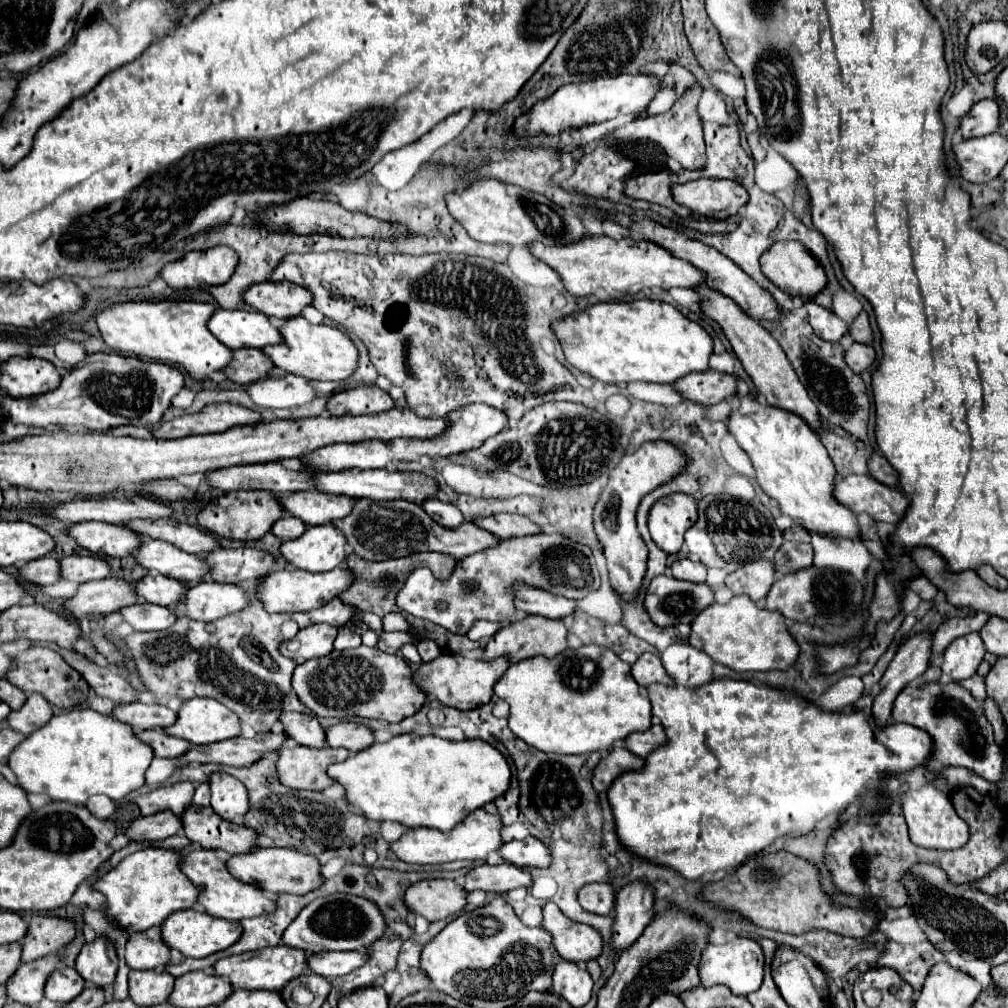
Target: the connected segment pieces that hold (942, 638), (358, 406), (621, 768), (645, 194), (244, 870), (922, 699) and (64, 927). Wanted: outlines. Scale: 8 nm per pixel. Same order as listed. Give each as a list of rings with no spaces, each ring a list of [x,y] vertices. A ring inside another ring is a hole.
[[[976,612],[976,614],[972,614],[972,616],[966,616],[966,618],[948,618],[946,622],[942,622],[940,626],[938,626],[938,630],[936,630],[936,634],[934,634],[934,654],[932,654],[932,658],[936,656],[936,654],[940,654],[940,652],[944,652],[944,648],[952,642],[952,640],[956,640],[958,636],[966,636],[966,634],[970,634],[970,632],[978,632],[986,622],[988,622],[988,614],[986,612]]]
[[[358,386],[350,390],[336,392],[328,398],[326,408],[336,408],[330,412],[332,416],[344,416],[344,414],[380,414],[390,408],[394,408],[392,398],[380,390],[378,386]]]
[[[612,748],[608,758],[604,758],[596,768],[594,768],[594,788],[598,792],[606,792],[612,780],[616,780],[622,772],[630,770],[642,770],[644,768],[644,758],[634,756],[626,748]]]
[[[652,172],[652,174],[632,176],[624,182],[624,194],[630,198],[636,198],[636,200],[646,200],[652,204],[666,206],[666,208],[674,210],[676,216],[682,216],[682,218],[692,216],[692,212],[688,208],[674,202],[672,192],[670,192],[668,172]]]
[[[258,848],[250,854],[242,856],[230,856],[228,858],[228,870],[242,882],[256,884],[266,892],[272,894],[308,894],[324,884],[324,878],[320,876],[320,862],[312,854],[296,852],[296,850],[284,850],[284,848]]]
[[[926,682],[918,688],[906,686],[894,702],[892,718],[894,722],[906,722],[926,730],[934,738],[934,758],[944,766],[970,768],[992,784],[1004,780],[1004,752],[994,740],[984,706],[958,682]]]
[[[32,916],[24,938],[22,962],[32,962],[58,952],[76,936],[76,924],[58,916]]]

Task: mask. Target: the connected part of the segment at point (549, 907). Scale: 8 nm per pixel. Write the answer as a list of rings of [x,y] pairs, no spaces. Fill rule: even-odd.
[[[546,902],[542,926],[552,934],[554,946],[564,960],[588,962],[602,952],[602,934],[590,926],[568,922],[554,902]]]

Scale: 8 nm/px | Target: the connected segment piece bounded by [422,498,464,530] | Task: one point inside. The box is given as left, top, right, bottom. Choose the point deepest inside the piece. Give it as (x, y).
(447, 514)

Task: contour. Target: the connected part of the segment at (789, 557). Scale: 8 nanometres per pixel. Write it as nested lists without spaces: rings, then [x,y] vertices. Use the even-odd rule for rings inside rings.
[[[784,542],[774,556],[776,578],[782,578],[782,574],[796,572],[796,570],[806,568],[810,564],[812,564],[812,546],[810,544]]]

